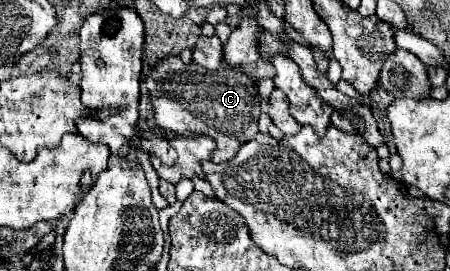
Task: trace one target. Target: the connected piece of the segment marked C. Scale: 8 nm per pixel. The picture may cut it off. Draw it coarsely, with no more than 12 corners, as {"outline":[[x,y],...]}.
{"outline":[[170,56],[146,72],[156,122],[216,140],[258,134],[260,94],[232,68]]}

